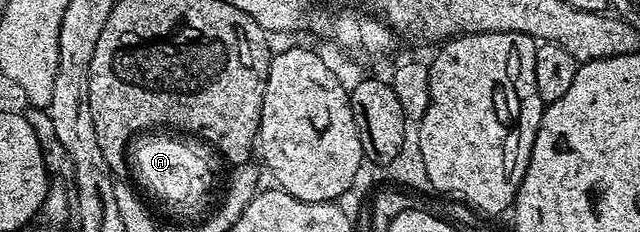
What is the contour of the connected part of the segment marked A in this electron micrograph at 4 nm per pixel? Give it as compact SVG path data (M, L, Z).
M150 132L139 137L128 154L129 169L132 174L134 170L133 181L140 190L142 185L141 193L162 210L186 210L203 205L202 197L210 186L210 166L205 156L178 138L157 138L154 134L157 133Z

